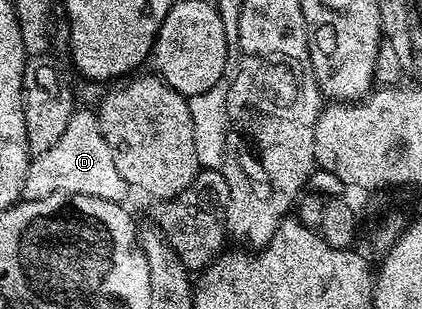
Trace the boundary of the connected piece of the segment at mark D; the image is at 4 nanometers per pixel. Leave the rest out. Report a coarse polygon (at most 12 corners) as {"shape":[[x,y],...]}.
{"shape":[[74,109],[30,161],[22,199],[90,194],[119,203],[119,176],[92,109]]}

